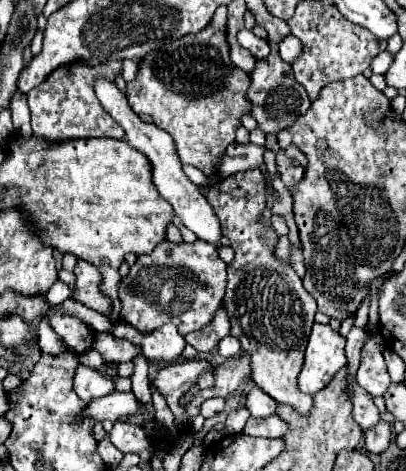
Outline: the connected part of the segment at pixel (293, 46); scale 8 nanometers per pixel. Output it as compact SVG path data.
M288 35L288 37L280 43L280 57L282 57L286 63L294 63L298 57L302 57L302 43L300 43L294 35Z

